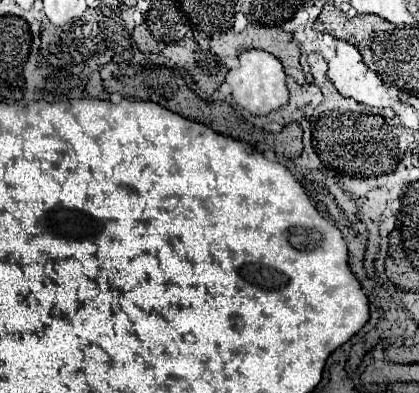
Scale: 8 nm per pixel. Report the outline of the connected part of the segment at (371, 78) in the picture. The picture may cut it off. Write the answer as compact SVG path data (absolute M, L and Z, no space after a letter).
M335 41L335 57L327 61L327 75L335 89L349 99L379 107L383 101L383 83L377 73L365 67L361 53L347 41Z

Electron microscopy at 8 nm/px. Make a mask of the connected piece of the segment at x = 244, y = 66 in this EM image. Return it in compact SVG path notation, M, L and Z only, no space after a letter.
M243 51L239 55L239 67L231 69L225 81L231 85L233 101L253 115L267 115L289 101L283 65L277 57L265 51Z

